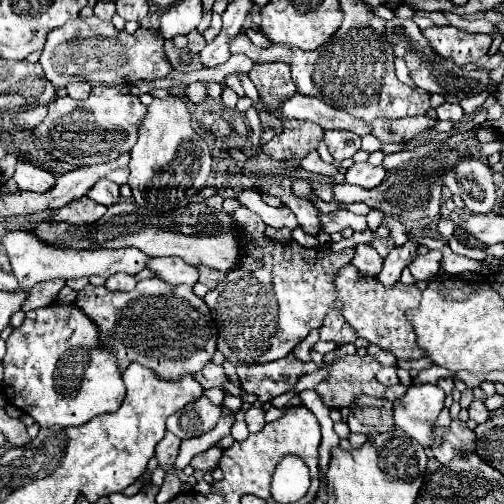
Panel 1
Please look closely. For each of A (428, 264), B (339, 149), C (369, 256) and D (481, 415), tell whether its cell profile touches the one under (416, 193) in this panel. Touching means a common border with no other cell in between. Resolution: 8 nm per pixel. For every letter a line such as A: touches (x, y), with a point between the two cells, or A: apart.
A: apart
B: apart
C: apart
D: apart

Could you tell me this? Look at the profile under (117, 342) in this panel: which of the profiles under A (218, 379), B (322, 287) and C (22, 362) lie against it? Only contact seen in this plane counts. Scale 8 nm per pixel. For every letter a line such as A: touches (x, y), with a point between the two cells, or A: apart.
A: touches (202, 368)
B: touches (213, 320)
C: touches (99, 337)

